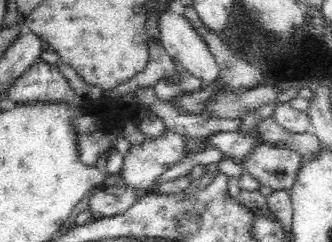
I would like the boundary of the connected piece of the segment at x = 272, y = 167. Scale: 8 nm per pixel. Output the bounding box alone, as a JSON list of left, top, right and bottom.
[243,144,305,190]

